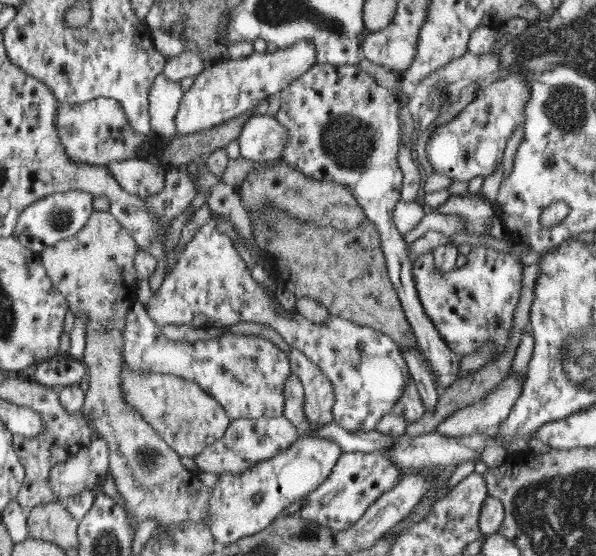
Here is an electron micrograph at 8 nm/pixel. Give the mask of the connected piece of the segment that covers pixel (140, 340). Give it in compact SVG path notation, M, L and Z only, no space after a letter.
M135 302L126 317L124 327L125 351L124 361L134 373L164 373L186 378L190 382L196 382L204 391L214 396L232 420L246 418L272 418L280 417L285 412L284 385L292 372L288 354L281 351L270 340L256 335L224 334L220 338L210 340L198 340L195 343L188 341L177 342L169 340L162 334L160 326L146 313L144 305Z

